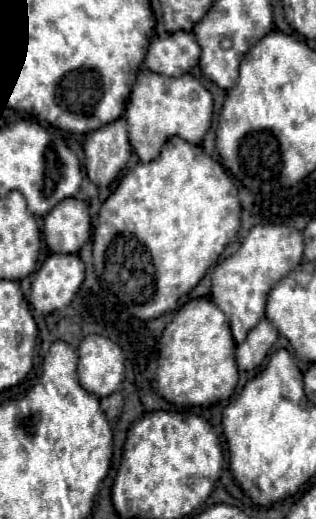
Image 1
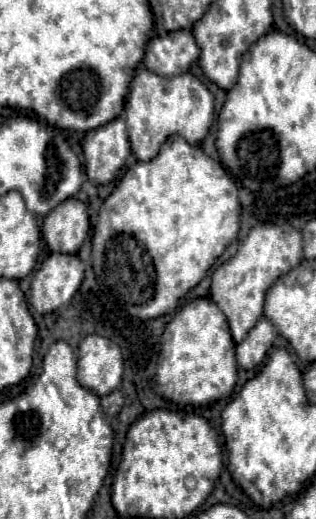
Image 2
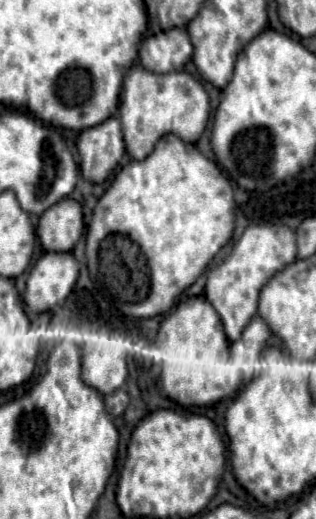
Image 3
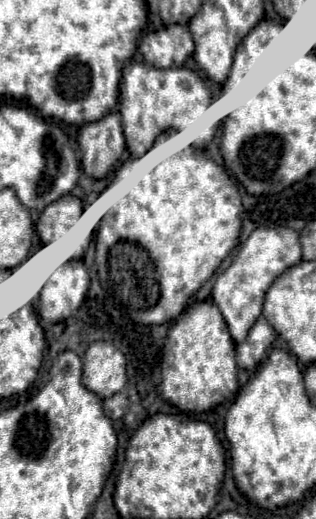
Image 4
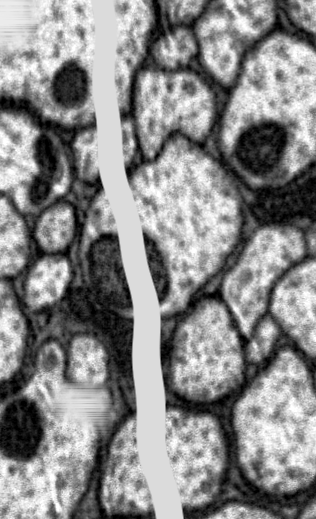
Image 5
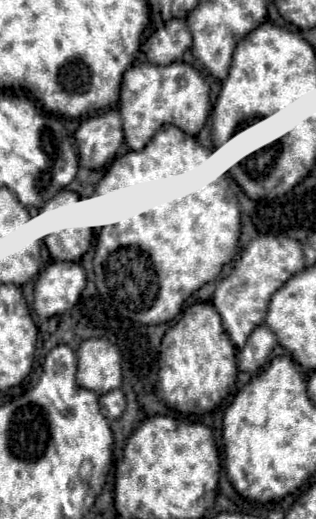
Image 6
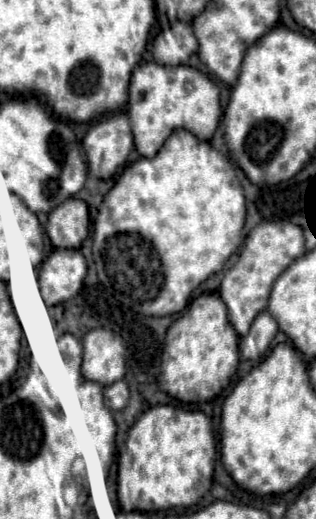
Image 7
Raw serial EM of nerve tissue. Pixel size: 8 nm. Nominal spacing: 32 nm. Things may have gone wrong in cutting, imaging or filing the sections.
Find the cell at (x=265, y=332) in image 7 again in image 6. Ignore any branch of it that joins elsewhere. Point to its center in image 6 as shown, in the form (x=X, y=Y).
(x=251, y=359)

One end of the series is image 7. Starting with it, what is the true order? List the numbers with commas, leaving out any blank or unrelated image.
7, 6, 5, 4, 3, 2, 1

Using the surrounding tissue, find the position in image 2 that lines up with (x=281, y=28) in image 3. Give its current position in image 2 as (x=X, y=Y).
(x=286, y=29)

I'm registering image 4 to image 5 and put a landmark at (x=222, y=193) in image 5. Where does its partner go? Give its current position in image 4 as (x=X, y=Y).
(x=223, y=198)

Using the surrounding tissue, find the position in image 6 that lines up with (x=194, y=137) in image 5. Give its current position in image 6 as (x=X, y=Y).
(x=188, y=129)

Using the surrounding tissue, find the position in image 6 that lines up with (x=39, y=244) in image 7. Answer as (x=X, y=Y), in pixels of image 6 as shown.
(x=36, y=255)

